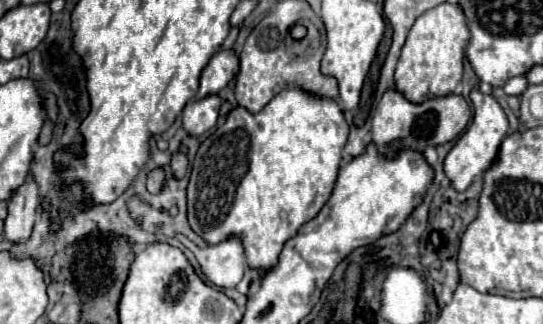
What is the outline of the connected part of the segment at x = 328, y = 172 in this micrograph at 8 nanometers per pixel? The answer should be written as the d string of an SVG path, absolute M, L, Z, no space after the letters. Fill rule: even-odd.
M303 88L281 90L257 114L243 106L229 112L223 126L215 128L199 146L193 160L187 206L191 228L209 244L217 244L231 234L243 240L247 264L261 272L277 264L283 244L293 238L307 220L311 220L329 200L341 166L341 150L349 136L349 124L333 98L309 94Z

